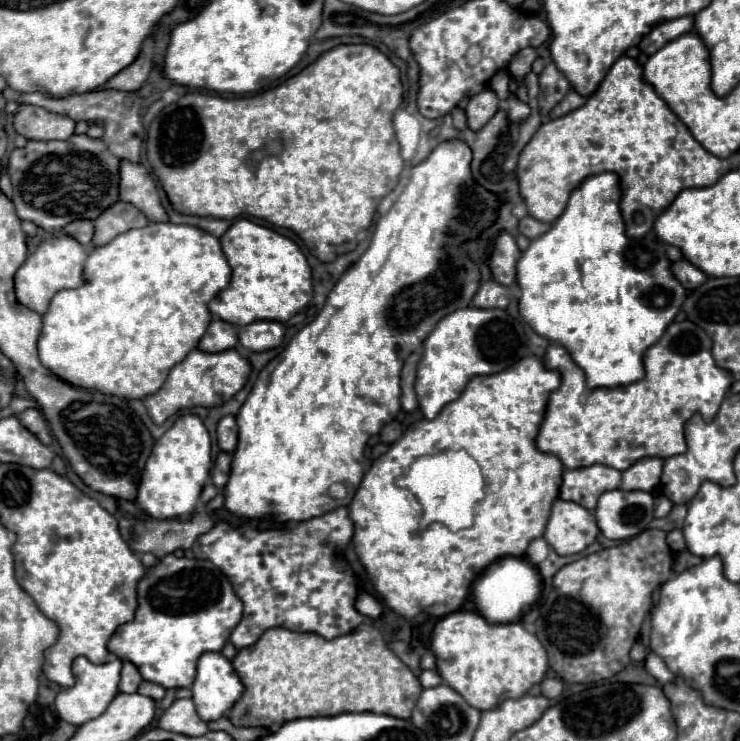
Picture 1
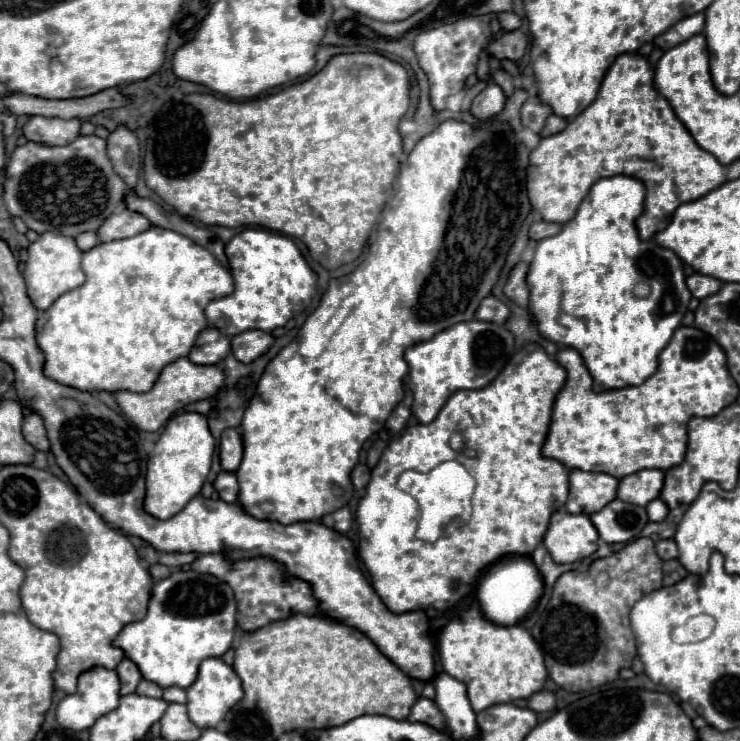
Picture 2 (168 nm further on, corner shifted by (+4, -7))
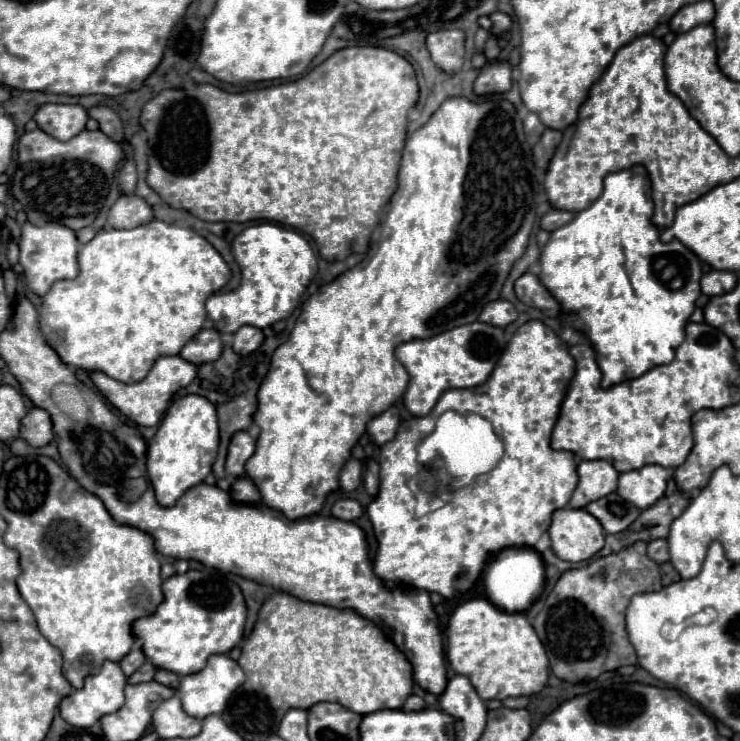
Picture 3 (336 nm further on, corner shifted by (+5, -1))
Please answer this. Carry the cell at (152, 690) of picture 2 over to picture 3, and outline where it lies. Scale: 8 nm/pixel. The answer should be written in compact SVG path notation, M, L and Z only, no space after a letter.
M145 662L141 666L141 670L137 670L131 678L129 678L129 684L141 684L141 682L151 682L155 676L155 666L151 662Z

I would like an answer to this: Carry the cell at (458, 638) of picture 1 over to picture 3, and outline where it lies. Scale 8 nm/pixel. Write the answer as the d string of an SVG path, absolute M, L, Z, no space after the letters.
M475 598L455 608L447 626L447 660L457 674L463 674L471 680L473 688L485 702L493 698L505 700L509 696L537 694L547 684L549 678L549 660L545 648L541 646L541 640L537 638L537 632L533 630L525 614L501 612L485 598Z

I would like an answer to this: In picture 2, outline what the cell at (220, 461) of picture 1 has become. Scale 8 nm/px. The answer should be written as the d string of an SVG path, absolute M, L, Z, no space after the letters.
M220 472L216 482L214 482L214 488L218 490L218 494L224 502L238 502L240 486L238 486L234 472Z

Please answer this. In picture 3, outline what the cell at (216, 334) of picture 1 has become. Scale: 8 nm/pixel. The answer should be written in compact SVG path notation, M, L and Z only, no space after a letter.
M203 328L193 340L189 340L183 350L181 358L185 358L191 364L205 364L205 362L215 362L221 356L223 342L221 336L215 328Z

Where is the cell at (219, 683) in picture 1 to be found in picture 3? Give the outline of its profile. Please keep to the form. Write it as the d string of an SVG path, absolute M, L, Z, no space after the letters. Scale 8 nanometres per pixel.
M213 654L207 660L207 666L197 672L197 674L189 674L181 680L181 688L177 690L177 696L183 702L183 710L197 718L203 720L211 714L221 714L227 706L227 700L231 698L231 694L241 686L241 682L245 680L243 670L239 668L239 664L235 660L231 660L227 654Z

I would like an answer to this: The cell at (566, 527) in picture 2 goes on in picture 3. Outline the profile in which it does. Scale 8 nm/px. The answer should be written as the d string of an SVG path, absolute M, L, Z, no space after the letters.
M583 508L555 510L549 536L553 552L567 562L587 560L605 544L601 524Z

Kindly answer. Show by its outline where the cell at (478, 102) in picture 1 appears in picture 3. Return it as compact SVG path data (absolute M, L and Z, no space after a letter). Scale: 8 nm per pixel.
M495 62L483 68L475 80L475 94L503 94L511 90L511 66L507 62Z

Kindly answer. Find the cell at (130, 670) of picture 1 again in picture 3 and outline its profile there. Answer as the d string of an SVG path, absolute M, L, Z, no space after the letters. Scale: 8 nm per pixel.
M135 646L121 662L119 662L119 666L121 666L121 670L123 670L123 674L129 678L137 668L141 668L143 666L143 662L145 662L145 656L143 656L143 652L141 652L141 648L139 646Z

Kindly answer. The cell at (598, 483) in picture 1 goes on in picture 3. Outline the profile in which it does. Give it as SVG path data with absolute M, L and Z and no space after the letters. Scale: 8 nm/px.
M605 460L581 462L577 466L579 484L571 496L571 508L585 508L589 502L617 490L619 472Z

